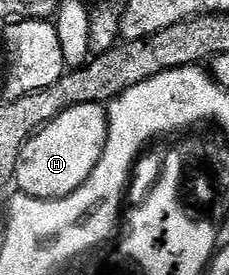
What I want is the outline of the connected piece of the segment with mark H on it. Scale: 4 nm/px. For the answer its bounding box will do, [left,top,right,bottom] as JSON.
[16,103,109,201]

